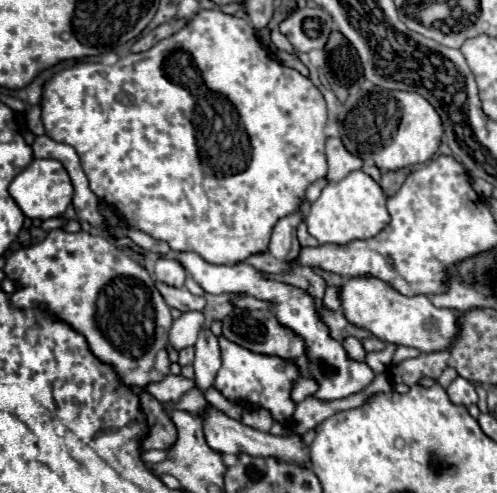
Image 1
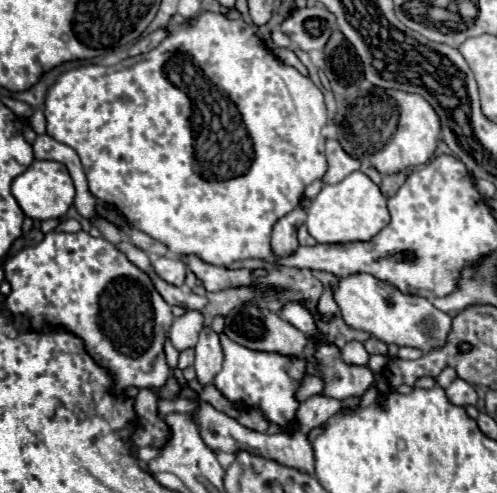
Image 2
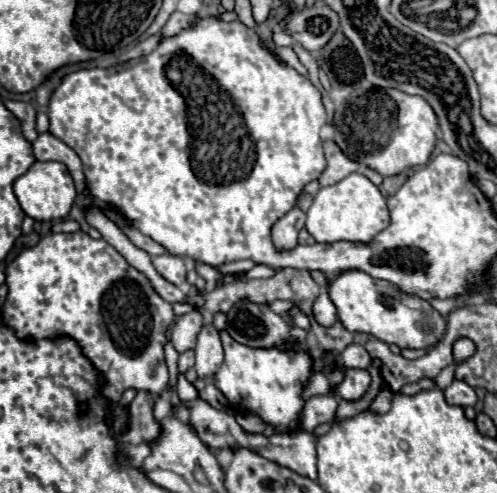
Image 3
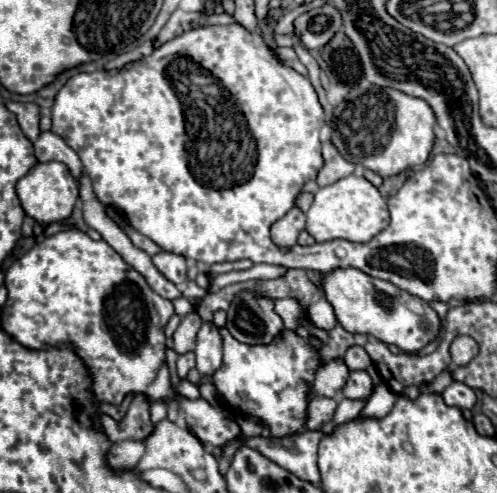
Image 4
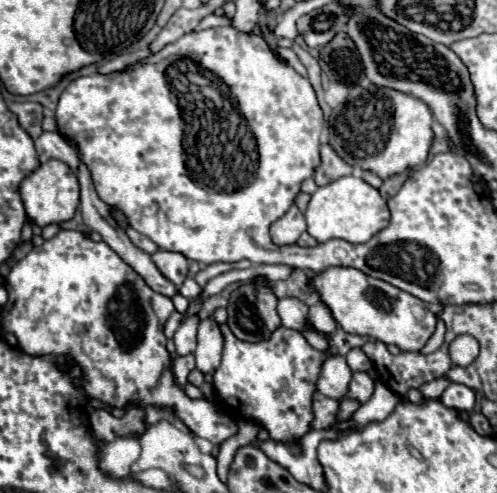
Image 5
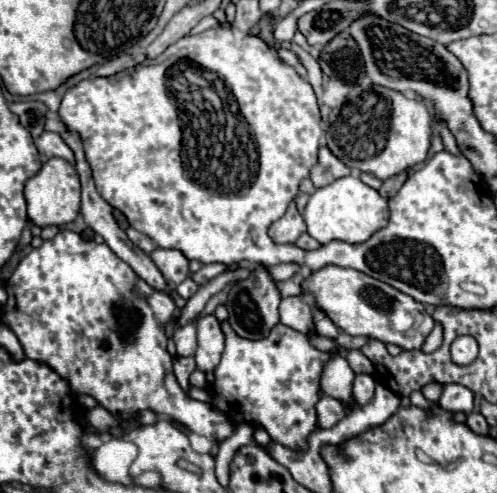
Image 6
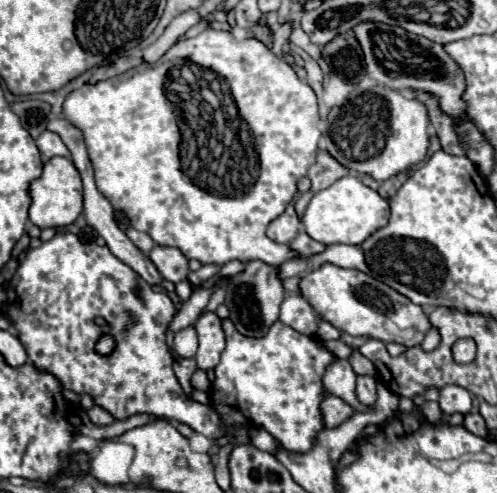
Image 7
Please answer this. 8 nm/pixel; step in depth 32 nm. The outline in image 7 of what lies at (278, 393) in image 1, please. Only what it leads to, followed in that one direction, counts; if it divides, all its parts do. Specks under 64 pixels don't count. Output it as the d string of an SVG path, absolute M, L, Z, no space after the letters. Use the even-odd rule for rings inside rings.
M222 320L222 330L226 334L226 348L220 364L214 368L216 380L210 394L216 412L230 430L260 426L286 450L308 452L316 444L316 434L322 430L322 376L334 356L314 338L282 322L276 322L264 338L246 338L238 334L230 320Z

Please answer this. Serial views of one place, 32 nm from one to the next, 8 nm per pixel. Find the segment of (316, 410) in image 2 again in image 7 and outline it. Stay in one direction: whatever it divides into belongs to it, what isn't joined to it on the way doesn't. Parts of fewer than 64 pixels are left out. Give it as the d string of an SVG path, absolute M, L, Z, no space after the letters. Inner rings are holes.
M326 396L320 404L320 412L322 412L324 428L334 428L334 426L342 424L346 418L350 418L354 408L336 396Z

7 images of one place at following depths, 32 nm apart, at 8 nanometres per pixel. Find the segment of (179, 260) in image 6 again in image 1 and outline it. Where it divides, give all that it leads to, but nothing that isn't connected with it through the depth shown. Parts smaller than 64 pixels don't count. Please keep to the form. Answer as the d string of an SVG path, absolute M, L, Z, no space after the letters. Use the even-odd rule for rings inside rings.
M160 258L154 264L154 276L162 284L182 288L184 280L186 280L186 270L180 266L180 262L176 262L172 258Z

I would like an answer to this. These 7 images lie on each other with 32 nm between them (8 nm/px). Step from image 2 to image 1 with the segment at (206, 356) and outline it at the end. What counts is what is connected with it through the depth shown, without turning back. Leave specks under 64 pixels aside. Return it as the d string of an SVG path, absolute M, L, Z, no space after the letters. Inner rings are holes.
M202 330L196 342L196 358L194 358L194 382L196 388L206 392L220 370L220 346L218 338L210 330Z

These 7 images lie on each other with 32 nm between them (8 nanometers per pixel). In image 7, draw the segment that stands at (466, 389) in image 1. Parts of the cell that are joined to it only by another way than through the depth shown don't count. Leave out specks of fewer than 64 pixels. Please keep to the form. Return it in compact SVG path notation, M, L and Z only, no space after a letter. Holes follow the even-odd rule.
M450 384L450 386L444 386L440 390L440 400L438 400L442 412L446 416L454 414L454 412L460 412L460 414L468 414L472 410L472 394L462 388L462 386L456 386L456 384Z

